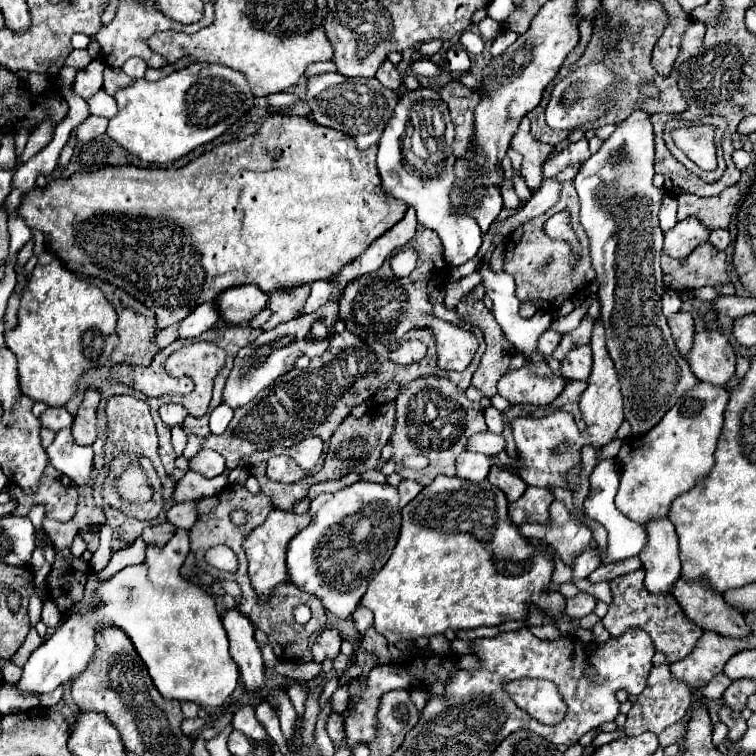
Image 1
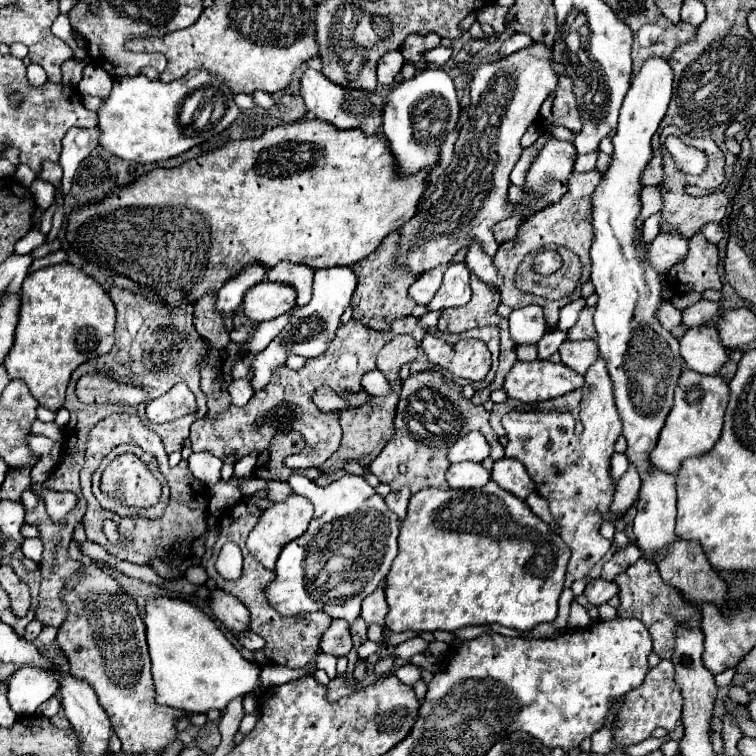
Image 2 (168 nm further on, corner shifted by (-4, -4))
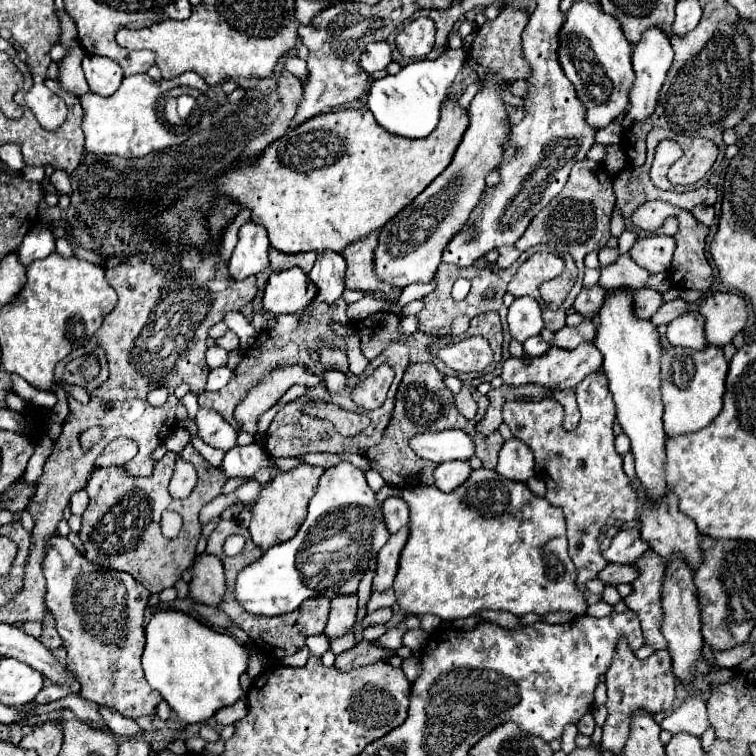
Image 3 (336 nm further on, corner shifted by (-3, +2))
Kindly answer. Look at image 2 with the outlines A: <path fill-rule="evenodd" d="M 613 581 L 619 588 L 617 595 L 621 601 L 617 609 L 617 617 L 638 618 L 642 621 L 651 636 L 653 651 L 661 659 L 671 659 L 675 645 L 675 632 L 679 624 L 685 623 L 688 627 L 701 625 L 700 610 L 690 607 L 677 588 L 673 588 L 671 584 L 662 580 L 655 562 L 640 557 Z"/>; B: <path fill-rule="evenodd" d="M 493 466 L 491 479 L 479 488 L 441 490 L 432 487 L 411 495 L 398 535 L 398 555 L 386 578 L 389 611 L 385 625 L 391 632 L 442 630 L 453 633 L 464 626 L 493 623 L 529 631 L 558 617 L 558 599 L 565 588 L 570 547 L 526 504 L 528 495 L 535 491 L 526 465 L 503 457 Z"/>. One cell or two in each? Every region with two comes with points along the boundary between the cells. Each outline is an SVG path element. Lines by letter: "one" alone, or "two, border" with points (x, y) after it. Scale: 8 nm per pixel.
A: one
B: two, border (490, 479), (506, 491), (525, 501)

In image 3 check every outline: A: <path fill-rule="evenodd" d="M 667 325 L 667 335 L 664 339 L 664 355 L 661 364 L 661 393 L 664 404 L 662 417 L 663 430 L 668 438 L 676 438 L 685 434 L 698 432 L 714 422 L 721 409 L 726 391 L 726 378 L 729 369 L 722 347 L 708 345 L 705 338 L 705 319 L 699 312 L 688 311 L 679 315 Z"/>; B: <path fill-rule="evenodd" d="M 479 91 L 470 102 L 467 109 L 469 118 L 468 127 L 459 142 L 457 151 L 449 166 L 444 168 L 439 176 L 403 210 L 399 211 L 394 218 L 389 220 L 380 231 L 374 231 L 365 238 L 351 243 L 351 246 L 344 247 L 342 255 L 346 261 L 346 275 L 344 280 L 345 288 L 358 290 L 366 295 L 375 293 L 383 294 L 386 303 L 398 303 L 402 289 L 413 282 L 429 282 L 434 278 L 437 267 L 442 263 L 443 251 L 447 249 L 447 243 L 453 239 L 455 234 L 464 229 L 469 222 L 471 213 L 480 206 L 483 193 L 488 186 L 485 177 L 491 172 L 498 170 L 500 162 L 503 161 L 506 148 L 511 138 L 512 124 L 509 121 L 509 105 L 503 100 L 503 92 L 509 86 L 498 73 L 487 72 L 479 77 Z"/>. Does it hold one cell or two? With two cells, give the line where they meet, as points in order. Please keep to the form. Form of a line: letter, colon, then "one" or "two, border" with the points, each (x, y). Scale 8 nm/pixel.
A: two, border (665, 342), (697, 350), (702, 349), (707, 344)
B: two, border (378, 231), (373, 259), (375, 275), (380, 280), (388, 284), (397, 285), (401, 289)

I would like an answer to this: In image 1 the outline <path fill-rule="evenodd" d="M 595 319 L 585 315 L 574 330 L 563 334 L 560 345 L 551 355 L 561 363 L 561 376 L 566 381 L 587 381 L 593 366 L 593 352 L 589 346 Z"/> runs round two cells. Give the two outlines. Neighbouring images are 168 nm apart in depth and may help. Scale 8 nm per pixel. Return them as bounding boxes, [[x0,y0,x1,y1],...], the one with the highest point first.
[[551,316,595,363],[561,345,593,381]]

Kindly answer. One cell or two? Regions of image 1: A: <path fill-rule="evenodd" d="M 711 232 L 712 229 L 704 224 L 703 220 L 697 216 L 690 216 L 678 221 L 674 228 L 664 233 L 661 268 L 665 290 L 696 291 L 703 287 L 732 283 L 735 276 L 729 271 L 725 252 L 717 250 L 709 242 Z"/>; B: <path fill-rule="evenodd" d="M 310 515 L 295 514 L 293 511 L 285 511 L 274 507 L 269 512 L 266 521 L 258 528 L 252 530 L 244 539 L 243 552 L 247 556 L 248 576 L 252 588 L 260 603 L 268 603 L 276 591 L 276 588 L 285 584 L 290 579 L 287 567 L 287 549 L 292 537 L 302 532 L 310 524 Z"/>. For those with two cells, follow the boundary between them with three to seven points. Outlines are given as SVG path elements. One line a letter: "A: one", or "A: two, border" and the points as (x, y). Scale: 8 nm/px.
A: two, border (708, 242), (700, 243), (683, 257), (671, 257), (663, 253)
B: one

